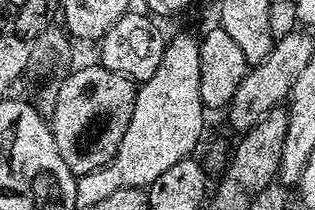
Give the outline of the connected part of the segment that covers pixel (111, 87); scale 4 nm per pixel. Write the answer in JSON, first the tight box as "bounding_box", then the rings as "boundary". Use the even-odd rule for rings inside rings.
{"bounding_box":[50,64,138,175],"boundary":[[[93,64],[68,74],[58,85],[58,96],[50,119],[52,135],[74,175],[89,174],[102,168],[118,152],[126,124],[134,116],[138,86],[131,78]]]}

